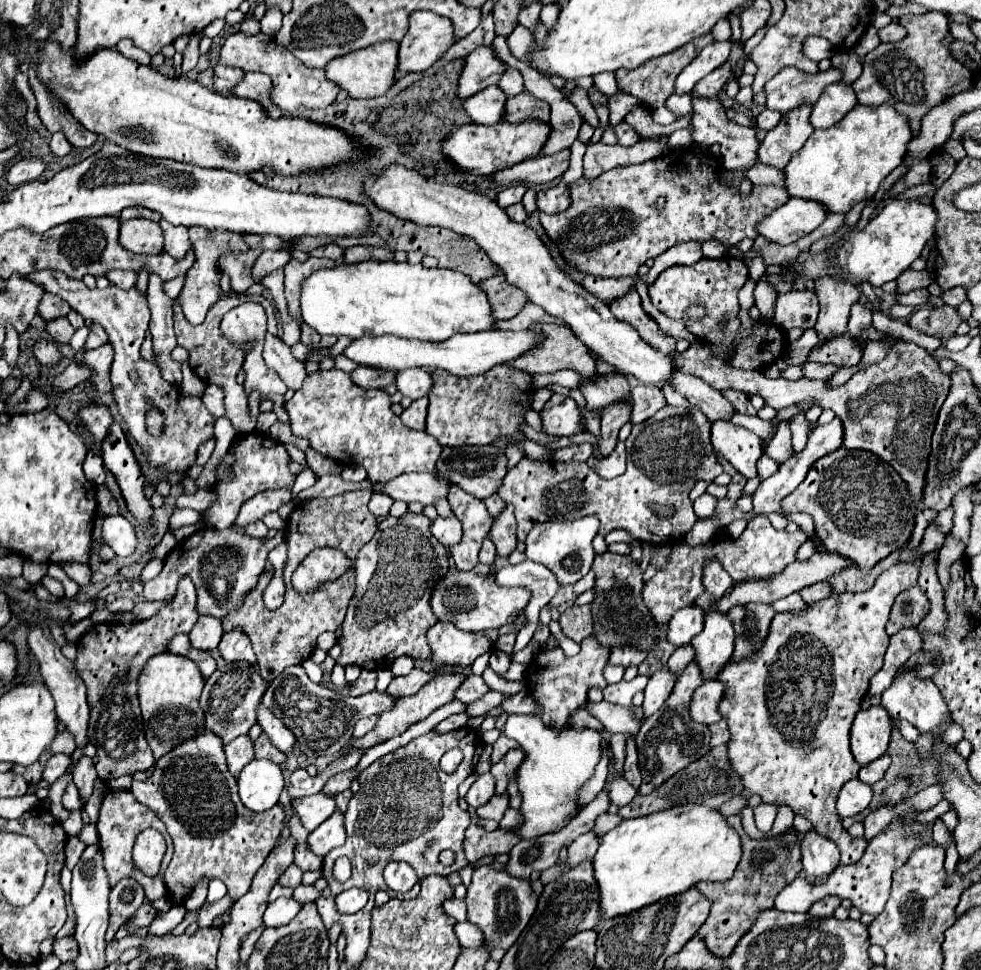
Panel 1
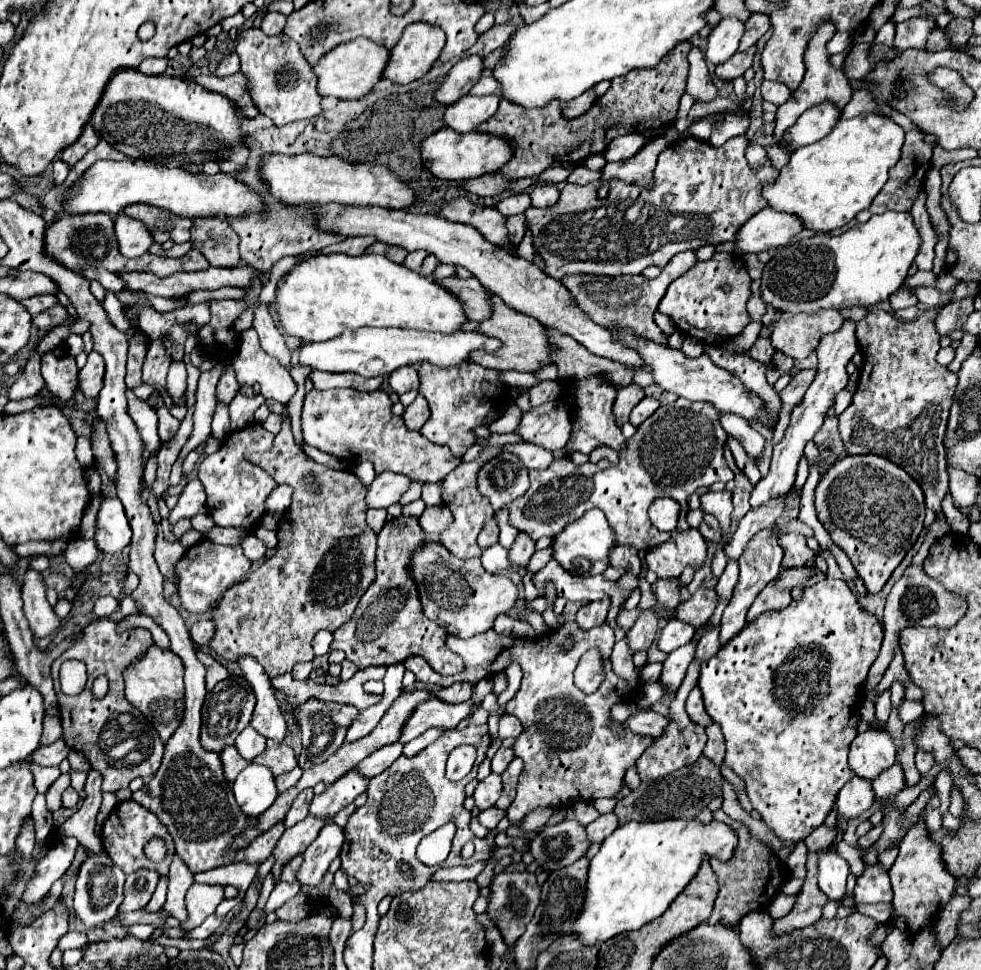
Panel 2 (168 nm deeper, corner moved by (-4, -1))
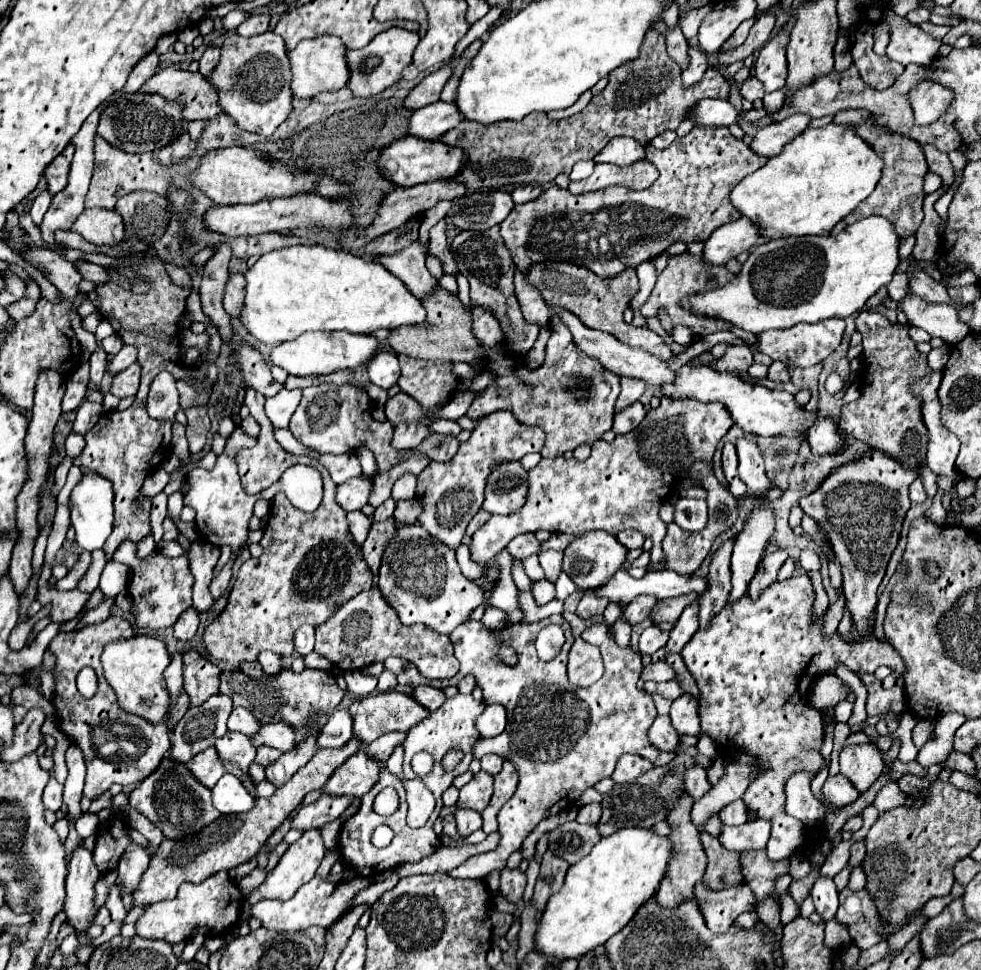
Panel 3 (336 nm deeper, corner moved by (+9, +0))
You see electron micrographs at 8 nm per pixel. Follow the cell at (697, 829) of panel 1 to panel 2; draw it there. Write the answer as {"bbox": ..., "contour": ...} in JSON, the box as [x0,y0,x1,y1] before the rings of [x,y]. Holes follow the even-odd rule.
{"bbox":[572,819,738,945],"contour":[[[666,819],[618,827],[590,859],[584,907],[572,923],[572,935],[582,945],[596,945],[658,919],[698,873],[702,855],[728,861],[736,843],[738,833],[720,821],[702,825],[694,819]]]}

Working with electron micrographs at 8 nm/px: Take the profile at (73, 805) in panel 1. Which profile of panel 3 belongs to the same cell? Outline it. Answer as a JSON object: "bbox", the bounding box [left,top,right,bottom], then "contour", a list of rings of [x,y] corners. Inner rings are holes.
{"bbox":[43,778,63,812],"contour":[[[49,778],[45,792],[43,792],[43,804],[45,808],[57,812],[63,804],[63,784],[59,784],[55,778]]]}

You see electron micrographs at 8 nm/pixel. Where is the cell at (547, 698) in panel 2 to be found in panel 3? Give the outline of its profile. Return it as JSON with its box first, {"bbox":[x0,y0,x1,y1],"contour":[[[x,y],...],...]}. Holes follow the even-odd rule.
{"bbox":[385,614,675,880],"contour":[[[561,614],[549,616],[535,624],[511,624],[497,634],[485,628],[483,622],[467,620],[461,626],[457,626],[449,638],[455,646],[455,656],[461,664],[459,672],[453,678],[427,679],[419,674],[419,670],[409,660],[395,656],[385,660],[385,668],[397,676],[397,682],[401,686],[424,684],[444,689],[447,686],[457,686],[459,680],[467,674],[475,676],[477,684],[483,690],[483,700],[487,704],[505,706],[507,728],[495,738],[479,738],[473,748],[473,754],[499,754],[505,760],[509,760],[519,774],[519,786],[515,794],[503,804],[497,816],[501,834],[499,846],[495,850],[467,858],[459,868],[451,870],[449,876],[483,880],[491,870],[503,870],[509,854],[521,848],[521,842],[543,818],[549,818],[565,806],[577,802],[587,788],[593,788],[599,780],[611,776],[621,754],[639,754],[651,760],[655,766],[665,766],[675,758],[673,752],[661,752],[653,748],[653,744],[647,740],[647,728],[649,724],[653,724],[657,710],[653,698],[637,690],[637,682],[643,668],[641,654],[633,652],[631,648],[619,648],[615,640],[607,636],[605,624],[591,624],[581,634],[585,642],[599,646],[605,664],[603,678],[591,688],[575,688],[567,682],[565,660],[575,638],[569,622],[563,620]],[[547,624],[559,624],[567,636],[561,654],[551,662],[539,660],[535,652],[537,634]],[[501,646],[509,646],[517,652],[515,666],[499,662],[495,658]]]}

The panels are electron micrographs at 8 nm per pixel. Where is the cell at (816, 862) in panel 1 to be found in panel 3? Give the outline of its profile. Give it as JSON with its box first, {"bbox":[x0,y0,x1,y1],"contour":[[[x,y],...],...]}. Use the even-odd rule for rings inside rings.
{"bbox":[811,876,839,920],"contour":[[[819,876],[815,880],[811,888],[811,898],[815,902],[815,910],[821,914],[823,920],[829,920],[835,916],[839,900],[837,900],[837,888],[831,876]]]}

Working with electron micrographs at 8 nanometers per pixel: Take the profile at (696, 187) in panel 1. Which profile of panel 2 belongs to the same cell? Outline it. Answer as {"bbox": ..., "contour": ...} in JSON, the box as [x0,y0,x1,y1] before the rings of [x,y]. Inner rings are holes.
{"bbox":[524,135,778,279],"contour":[[[746,135],[726,141],[722,147],[714,147],[692,136],[681,138],[668,145],[658,156],[658,165],[654,171],[654,189],[640,189],[634,185],[618,183],[618,179],[614,179],[610,181],[610,191],[606,199],[596,197],[596,183],[566,183],[566,187],[560,191],[560,199],[556,205],[544,209],[528,207],[524,211],[526,225],[532,231],[534,249],[544,259],[544,273],[554,279],[576,273],[596,273],[610,277],[640,275],[650,265],[664,267],[680,251],[694,251],[702,245],[718,245],[724,241],[732,241],[738,227],[742,227],[742,223],[746,223],[746,219],[750,219],[758,209],[764,209],[766,199],[762,199],[762,183],[774,181],[778,177],[778,171],[772,167],[770,159],[762,167],[752,169],[744,157],[746,147]],[[666,193],[674,195],[674,201],[670,205],[660,199]]]}

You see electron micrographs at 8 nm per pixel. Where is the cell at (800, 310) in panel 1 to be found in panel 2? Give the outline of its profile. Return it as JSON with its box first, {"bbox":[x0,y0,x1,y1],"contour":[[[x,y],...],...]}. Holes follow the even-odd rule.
{"bbox":[770,311,844,359],"contour":[[[822,311],[822,315],[786,315],[780,317],[770,335],[772,347],[792,359],[806,359],[816,351],[820,339],[836,333],[844,323],[838,311]]]}

